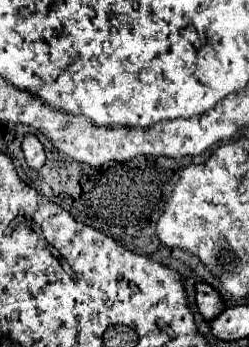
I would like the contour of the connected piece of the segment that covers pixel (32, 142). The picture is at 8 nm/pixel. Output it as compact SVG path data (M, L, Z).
M27 135L23 139L23 153L25 153L25 161L31 169L39 171L45 165L45 149L35 135Z

